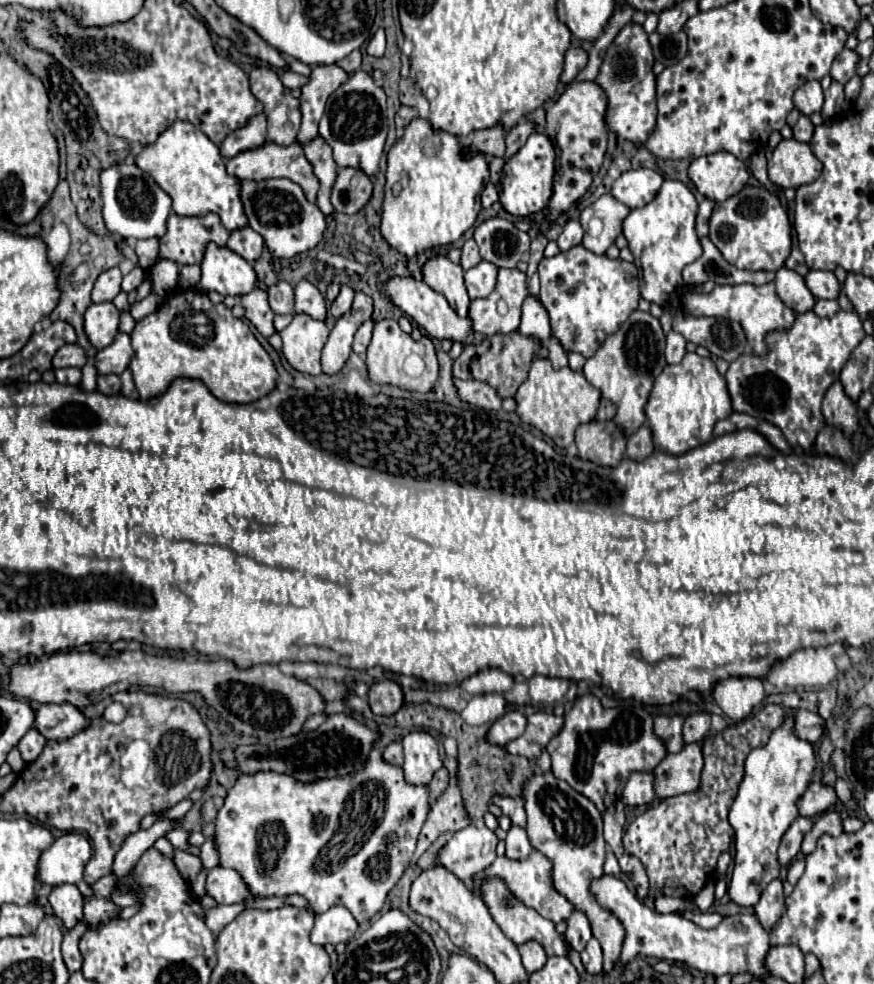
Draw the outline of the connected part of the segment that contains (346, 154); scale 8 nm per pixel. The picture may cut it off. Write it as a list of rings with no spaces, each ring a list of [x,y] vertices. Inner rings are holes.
[[[363,70],[353,72],[349,80],[329,96],[325,114],[319,122],[319,134],[333,148],[333,160],[337,166],[355,166],[361,168],[367,176],[375,176],[389,130],[385,110],[387,104],[383,88],[377,86],[373,78]]]

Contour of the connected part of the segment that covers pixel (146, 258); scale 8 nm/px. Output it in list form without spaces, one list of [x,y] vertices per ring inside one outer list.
[[[157,238],[139,240],[135,244],[135,252],[137,252],[137,258],[139,258],[139,266],[141,268],[149,268],[159,256],[159,240]]]

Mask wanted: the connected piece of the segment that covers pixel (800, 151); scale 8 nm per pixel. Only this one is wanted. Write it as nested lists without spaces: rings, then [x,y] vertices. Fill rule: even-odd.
[[[781,140],[773,150],[773,158],[769,162],[769,180],[777,186],[799,188],[815,182],[821,174],[821,164],[815,158],[813,150],[805,142],[797,140]]]

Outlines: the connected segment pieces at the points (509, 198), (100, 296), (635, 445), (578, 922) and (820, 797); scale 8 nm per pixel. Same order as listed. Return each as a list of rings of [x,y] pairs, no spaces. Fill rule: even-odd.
[[[533,132],[525,146],[511,156],[505,166],[503,166],[503,178],[501,178],[501,186],[499,186],[499,202],[503,204],[503,208],[513,214],[513,216],[531,216],[535,212],[541,212],[547,204],[549,198],[553,194],[553,176],[555,176],[555,146],[553,142],[541,134],[541,132]]]
[[[109,268],[99,274],[95,280],[91,300],[93,302],[109,302],[121,292],[121,272],[119,268]]]
[[[641,426],[635,434],[631,434],[627,438],[627,456],[631,460],[643,460],[653,450],[655,450],[655,444],[653,444],[653,436],[651,436],[649,426]]]
[[[575,910],[571,914],[571,918],[567,920],[567,930],[565,930],[563,936],[565,936],[565,940],[569,942],[571,948],[575,948],[577,952],[583,950],[583,946],[591,938],[591,928],[589,928],[589,920],[587,920],[585,912]]]
[[[811,782],[805,790],[803,798],[799,800],[799,814],[801,816],[819,816],[827,812],[837,802],[837,794],[833,786],[825,786],[821,782]]]

